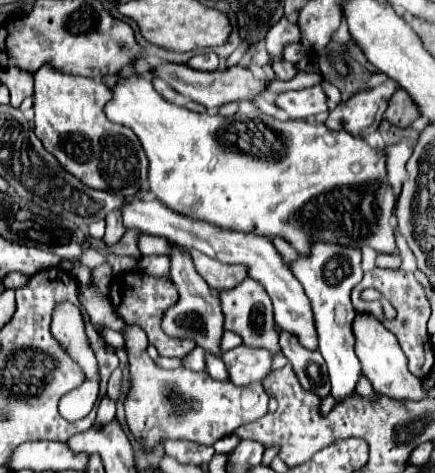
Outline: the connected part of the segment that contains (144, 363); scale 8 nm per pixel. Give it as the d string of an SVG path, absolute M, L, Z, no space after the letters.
M128 326L126 352L130 360L130 388L124 400L126 422L144 450L152 450L162 444L162 440L190 440L212 446L216 440L232 434L238 426L258 420L268 412L268 394L260 382L234 386L212 380L206 372L158 368L158 364L146 356L146 334L138 326Z

